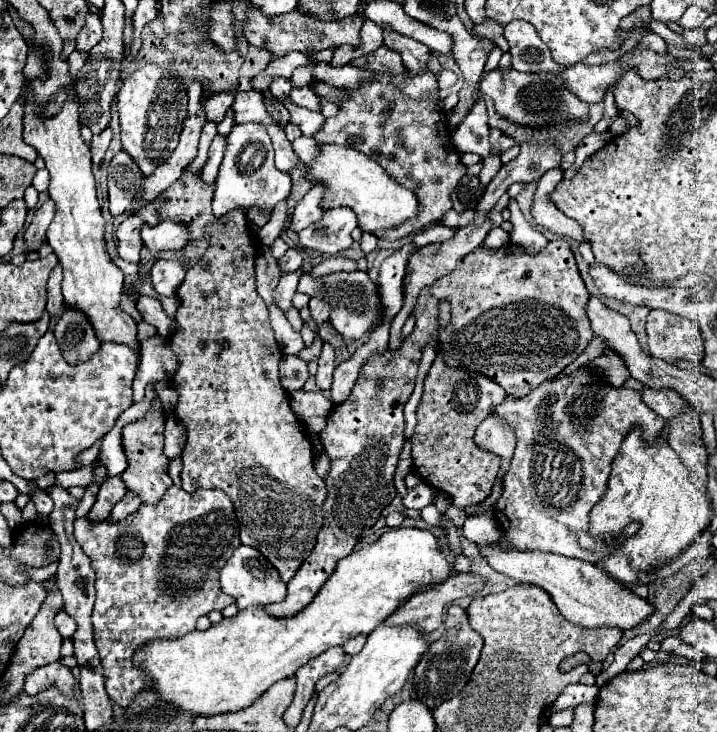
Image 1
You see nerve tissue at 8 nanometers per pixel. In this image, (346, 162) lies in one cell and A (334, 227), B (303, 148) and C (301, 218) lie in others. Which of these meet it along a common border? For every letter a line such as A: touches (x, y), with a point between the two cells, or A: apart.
A: touches (350, 209)
B: touches (316, 158)
C: touches (323, 195)

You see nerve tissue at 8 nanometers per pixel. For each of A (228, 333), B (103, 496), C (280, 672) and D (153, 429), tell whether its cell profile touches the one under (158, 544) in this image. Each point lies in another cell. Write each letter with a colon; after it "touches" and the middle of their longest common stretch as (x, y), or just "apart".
A: touches (227, 496)
B: touches (94, 521)
C: touches (149, 641)
D: touches (160, 500)

